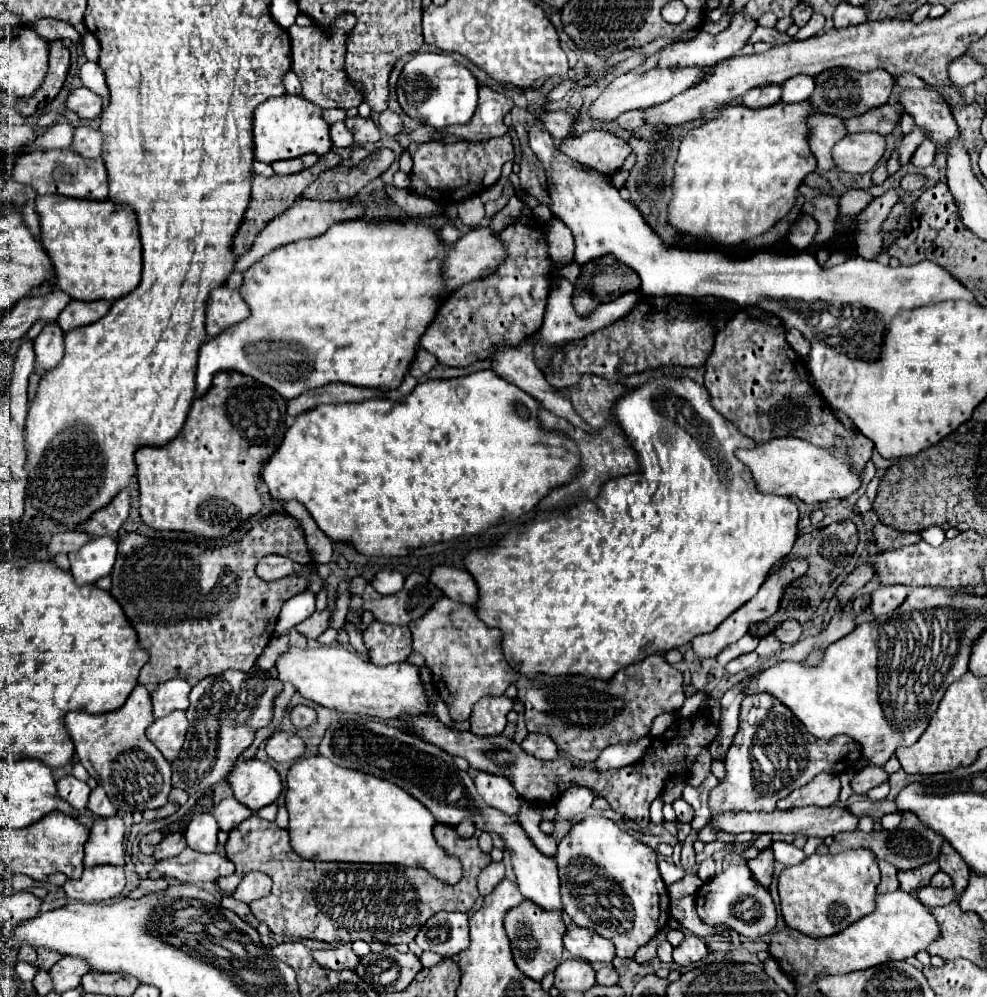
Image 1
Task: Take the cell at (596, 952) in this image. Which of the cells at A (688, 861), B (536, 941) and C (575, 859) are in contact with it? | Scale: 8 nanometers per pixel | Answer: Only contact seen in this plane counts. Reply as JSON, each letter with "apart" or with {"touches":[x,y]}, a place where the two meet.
{"A":"apart","B":{"touches":[563,938]},"C":{"touches":[600,935]}}

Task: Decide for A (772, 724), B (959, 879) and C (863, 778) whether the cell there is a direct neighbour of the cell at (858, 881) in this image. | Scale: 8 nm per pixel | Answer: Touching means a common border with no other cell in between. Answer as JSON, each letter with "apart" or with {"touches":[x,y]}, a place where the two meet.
{"A":"apart","B":"apart","C":"apart"}

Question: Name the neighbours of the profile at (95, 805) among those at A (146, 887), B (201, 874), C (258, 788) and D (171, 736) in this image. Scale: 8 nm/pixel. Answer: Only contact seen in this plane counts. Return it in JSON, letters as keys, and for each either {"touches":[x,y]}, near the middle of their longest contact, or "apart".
{"A":"apart","B":"apart","C":"apart","D":"apart"}

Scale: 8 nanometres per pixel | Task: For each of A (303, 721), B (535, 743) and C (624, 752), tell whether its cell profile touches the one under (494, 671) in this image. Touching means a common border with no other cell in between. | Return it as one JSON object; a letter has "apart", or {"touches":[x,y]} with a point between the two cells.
{"A":"apart","B":"apart","C":"apart"}

